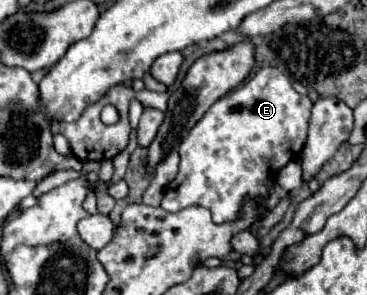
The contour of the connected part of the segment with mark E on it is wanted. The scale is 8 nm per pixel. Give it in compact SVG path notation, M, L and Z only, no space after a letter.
M263 67L259 69L249 81L245 81L241 87L229 91L225 97L215 101L209 111L195 123L195 127L189 131L189 135L183 139L179 145L179 155L181 155L181 165L175 181L167 187L161 207L169 213L177 213L185 207L191 205L201 205L211 209L213 221L225 223L231 221L239 215L241 201L245 195L249 197L265 197L267 187L265 181L273 179L277 171L295 159L303 143L307 139L309 131L309 117L311 117L311 99L305 95L299 95L291 79L285 77L281 71L273 67Z

